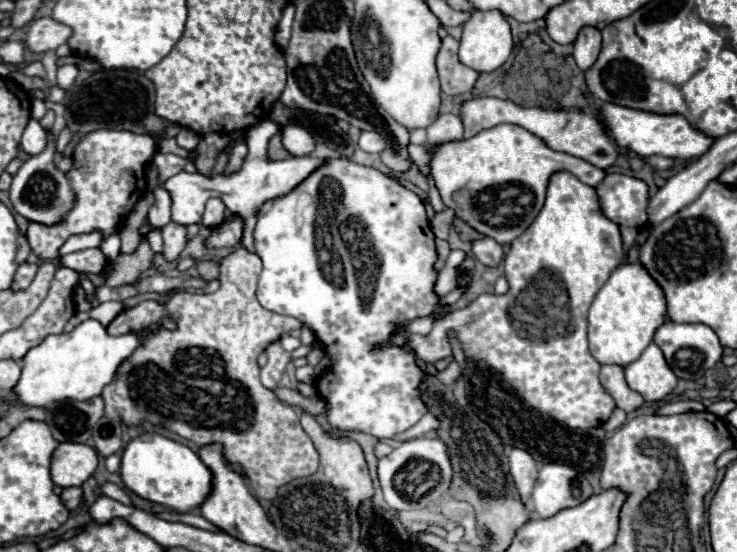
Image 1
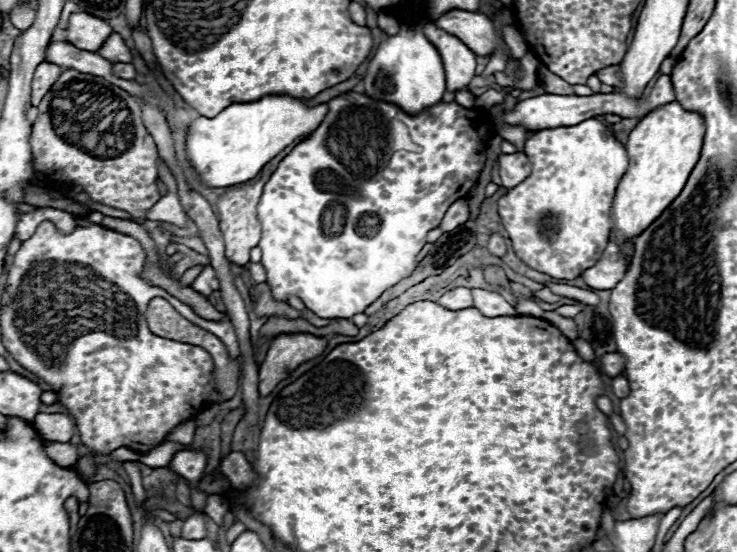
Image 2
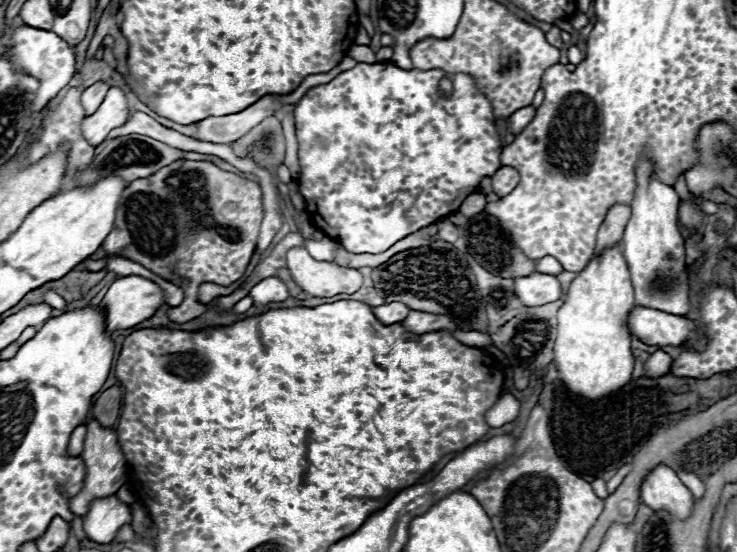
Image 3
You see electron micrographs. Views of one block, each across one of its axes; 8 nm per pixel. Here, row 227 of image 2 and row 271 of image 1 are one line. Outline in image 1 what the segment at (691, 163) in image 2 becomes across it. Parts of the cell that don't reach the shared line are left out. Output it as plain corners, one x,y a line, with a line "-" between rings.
624,262
596,294
588,316
590,352
600,364
628,366
652,342
654,332
666,320
666,296
640,262

